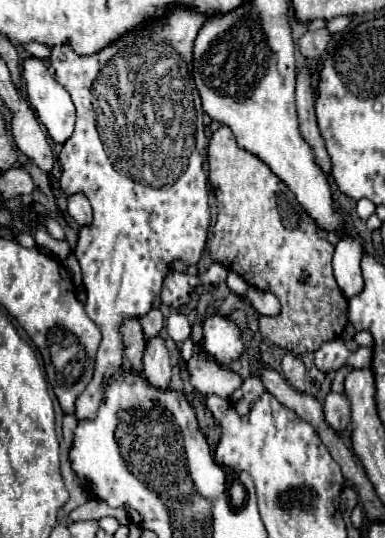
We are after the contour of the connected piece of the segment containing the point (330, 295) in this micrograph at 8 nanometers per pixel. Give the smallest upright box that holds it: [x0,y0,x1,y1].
[207,126,347,392]

